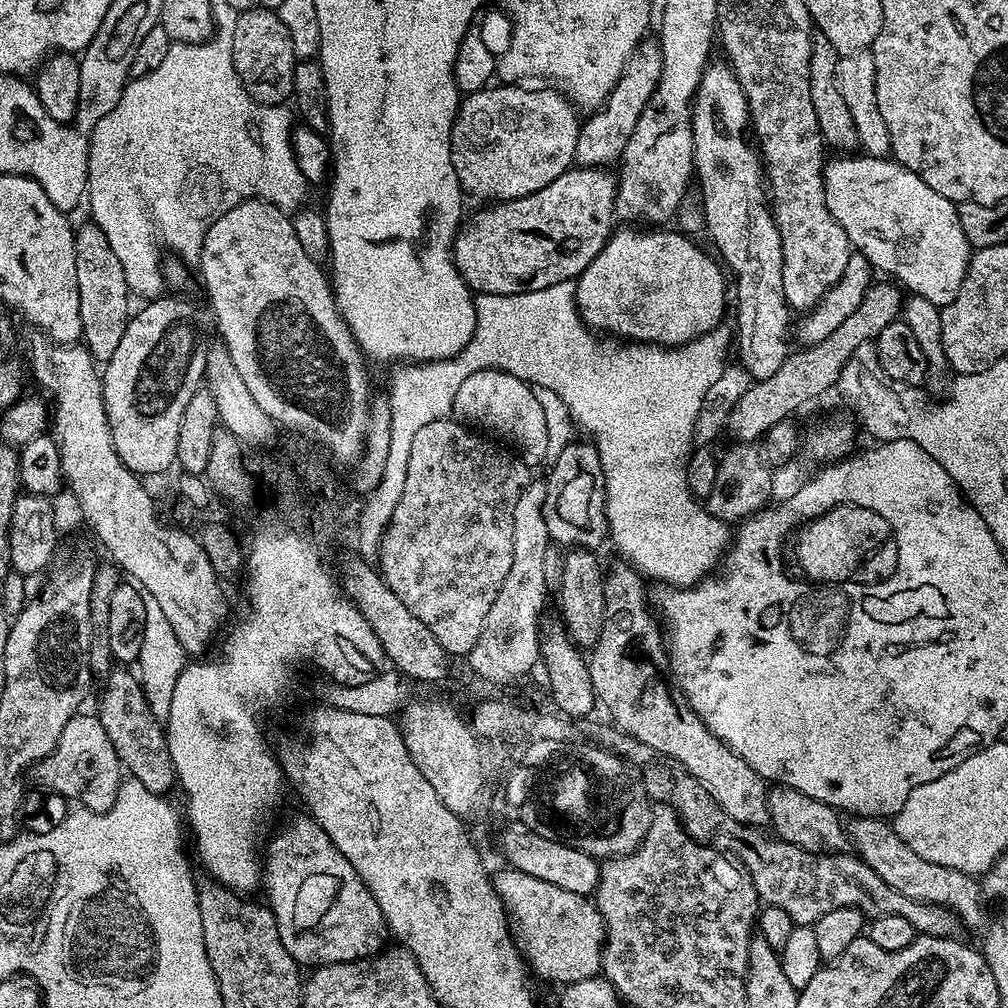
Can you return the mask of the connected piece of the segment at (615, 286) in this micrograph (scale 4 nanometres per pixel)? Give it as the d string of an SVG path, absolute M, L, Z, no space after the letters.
M624 226L624 229L613 231L608 237L606 246L598 254L598 258L594 258L594 262L590 266L586 266L586 270L581 276L575 279L576 284L576 309L581 319L593 333L607 334L612 338L623 338L628 342L639 342L642 344L654 344L657 346L679 346L688 344L695 336L706 334L710 330L718 327L725 319L724 317L724 274L725 269L717 262L713 256L707 256L698 245L692 240L687 240L680 232L664 232L668 230L644 230L648 232L639 232L639 227Z

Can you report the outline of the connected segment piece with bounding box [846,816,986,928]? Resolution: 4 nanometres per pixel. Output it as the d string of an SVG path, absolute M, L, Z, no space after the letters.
M861 816L849 819L846 824L848 843L851 851L886 882L898 894L911 900L921 900L924 904L934 904L941 910L955 915L961 925L976 928L983 925L985 897L977 877L967 876L964 872L954 870L950 866L938 866L934 862L926 862L926 858L918 858L902 838L898 838L895 827L887 819L878 816Z

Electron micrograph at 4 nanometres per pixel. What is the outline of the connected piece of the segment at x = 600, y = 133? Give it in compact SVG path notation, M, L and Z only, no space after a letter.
M645 38L634 54L630 54L603 106L595 109L589 115L592 117L581 123L578 146L574 146L574 161L579 167L608 168L619 161L626 150L626 142L630 142L630 134L634 134L634 126L638 126L638 118L642 118L642 110L646 110L646 102L650 102L658 86L658 78L662 78L662 50L655 39Z

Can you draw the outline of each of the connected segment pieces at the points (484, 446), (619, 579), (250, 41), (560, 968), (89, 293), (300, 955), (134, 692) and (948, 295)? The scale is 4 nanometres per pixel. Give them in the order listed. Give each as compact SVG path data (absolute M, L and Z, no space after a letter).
M455 419L429 422L414 434L410 445L409 462L406 465L406 484L403 487L402 498L399 499L380 542L381 564L378 571L390 586L390 590L394 590L398 598L402 598L406 610L410 610L410 614L414 614L418 622L426 625L426 630L430 630L430 634L438 638L440 645L453 658L467 657L468 652L474 650L474 642L478 642L478 634L482 634L482 622L486 622L486 614L490 614L490 606L494 598L498 598L498 590L502 590L502 582L506 582L506 574L510 574L510 566L514 562L514 506L518 506L518 498L529 482L528 472L530 472L529 465L520 461L519 456L505 450L499 443L477 434L473 429L456 423Z
M619 563L607 569L604 577L606 610L602 634L587 657L590 682L599 707L604 707L612 715L610 720L615 727L642 742L645 749L678 761L694 779L702 782L710 798L714 798L734 822L763 829L769 823L769 785L741 756L731 752L696 717L687 703L676 704L675 698L668 693L667 682L644 657L656 656L659 652L661 655L662 652L662 632L652 625L650 596L644 593L645 577L631 564Z
M245 8L237 15L232 39L232 61L234 70L238 70L238 78L242 78L242 86L260 104L279 104L293 99L295 68L298 63L294 54L294 46L290 46L290 34L286 34L286 26L282 26L279 11L270 8Z
M507 866L501 867L500 873L495 873L494 883L496 885L496 893L499 894L500 900L504 903L505 909L513 921L520 923L520 932L518 928L518 947L526 961L527 967L533 973L537 972L544 980L549 980L552 984L560 984L559 986L567 986L574 982L582 982L589 980L592 976L600 976L602 965L604 963L604 946L606 943L606 925L602 914L597 910L595 903L589 897L582 894L570 894L570 890L561 890L559 886L552 885L551 882L542 882L542 878L530 878L530 874L522 874L522 870L510 868Z
M93 221L85 222L86 224L75 229L75 269L82 317L82 338L93 359L104 364L122 342L122 336L132 317L132 295L128 290L122 262L115 256L114 250L111 250L106 234L103 234L101 228Z
M303 815L294 817L276 837L273 835L267 841L268 849L266 844L262 852L262 888L268 891L266 903L278 922L282 946L290 950L296 963L301 966L340 964L376 955L385 947L384 939L389 939L390 933L382 910L378 910L374 894L370 894L358 870L346 862L342 850L334 846L330 834L326 834L326 830L322 830L322 826L311 815Z
M124 666L113 667L111 674L103 681L104 693L100 696L98 715L127 775L142 782L146 790L168 794L172 787L177 787L178 781L176 767L170 758L166 728L150 710L137 673L128 671L132 670Z
M840 154L832 159L824 166L826 210L830 210L830 214L834 214L834 222L846 230L849 245L866 257L877 273L885 272L888 275L885 277L891 278L897 285L905 289L908 287L911 295L926 298L926 302L938 309L954 302L974 251L962 234L956 205L942 198L942 194L930 190L918 174L906 170L895 159L867 154Z

